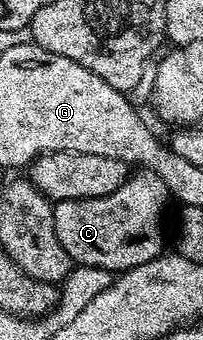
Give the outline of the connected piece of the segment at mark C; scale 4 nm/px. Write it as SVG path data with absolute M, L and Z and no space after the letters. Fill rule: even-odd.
M131 173L111 194L98 198L64 198L53 203L58 243L78 266L121 272L148 264L163 253L162 213L171 197L160 176Z

